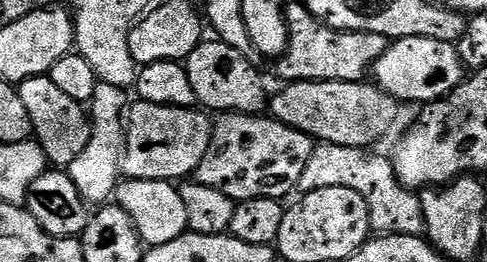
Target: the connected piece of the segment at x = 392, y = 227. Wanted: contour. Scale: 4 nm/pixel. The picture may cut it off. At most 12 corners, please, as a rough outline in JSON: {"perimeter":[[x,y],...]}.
{"perimeter":[[319,142],[298,193],[353,188],[376,235],[420,237],[419,194],[394,161]]}

